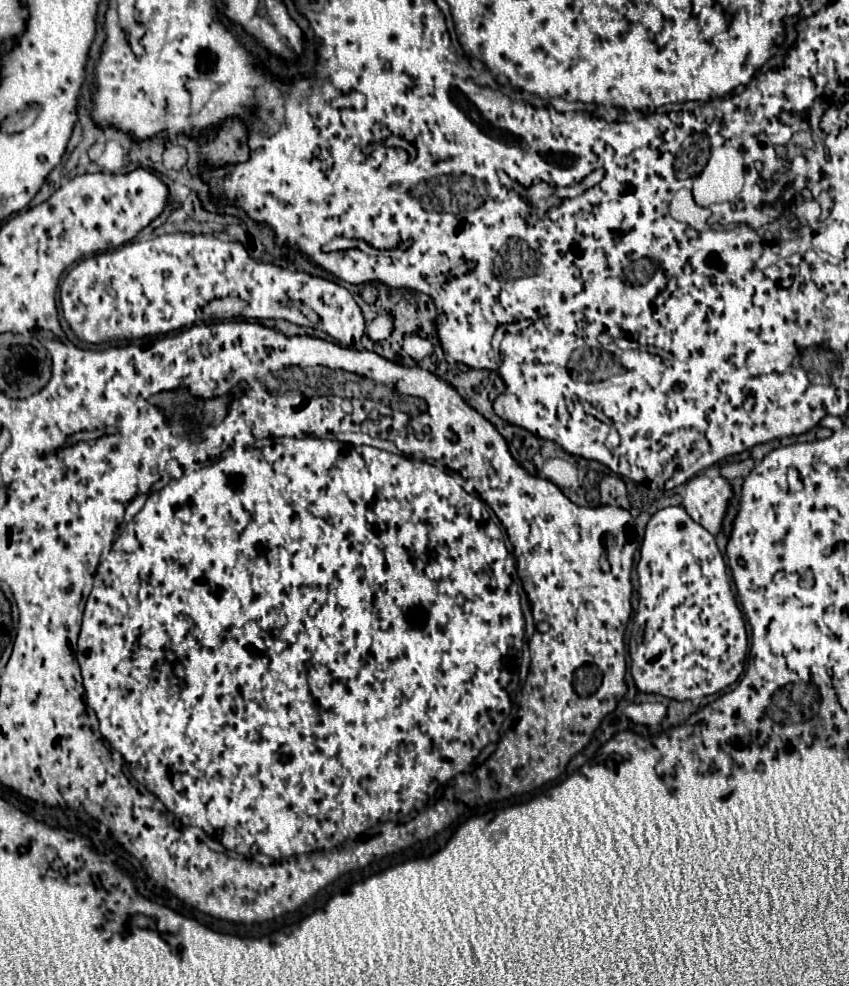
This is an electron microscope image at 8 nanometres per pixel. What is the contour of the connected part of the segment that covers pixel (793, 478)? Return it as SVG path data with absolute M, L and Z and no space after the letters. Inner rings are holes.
M789 466L789 470L787 470L787 492L795 494L795 492L801 492L801 490L803 490L803 482L799 478L799 470Z

